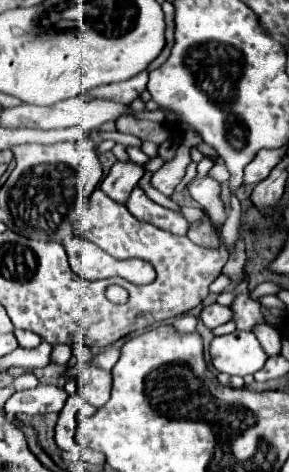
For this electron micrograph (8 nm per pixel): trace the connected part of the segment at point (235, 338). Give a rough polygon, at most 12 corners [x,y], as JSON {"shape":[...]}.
{"shape":[[254,333],[214,337],[212,365],[228,375],[254,375],[266,351]]}

